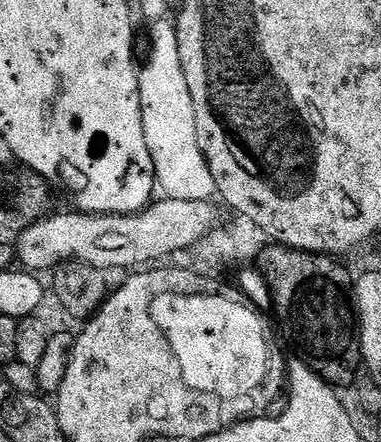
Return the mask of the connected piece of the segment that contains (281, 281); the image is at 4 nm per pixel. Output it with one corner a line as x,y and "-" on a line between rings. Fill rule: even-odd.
268,245
258,257
257,270
269,285
271,307
290,350
292,347
304,365
313,369
313,373
320,375
326,383
344,389
356,382
355,374
361,371
361,352
353,302
353,275
339,263
342,262
330,255

